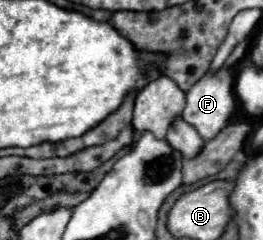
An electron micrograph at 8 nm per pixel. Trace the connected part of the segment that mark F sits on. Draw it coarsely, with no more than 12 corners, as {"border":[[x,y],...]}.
{"border":[[235,68],[205,72],[181,116],[203,140],[237,112]]}

